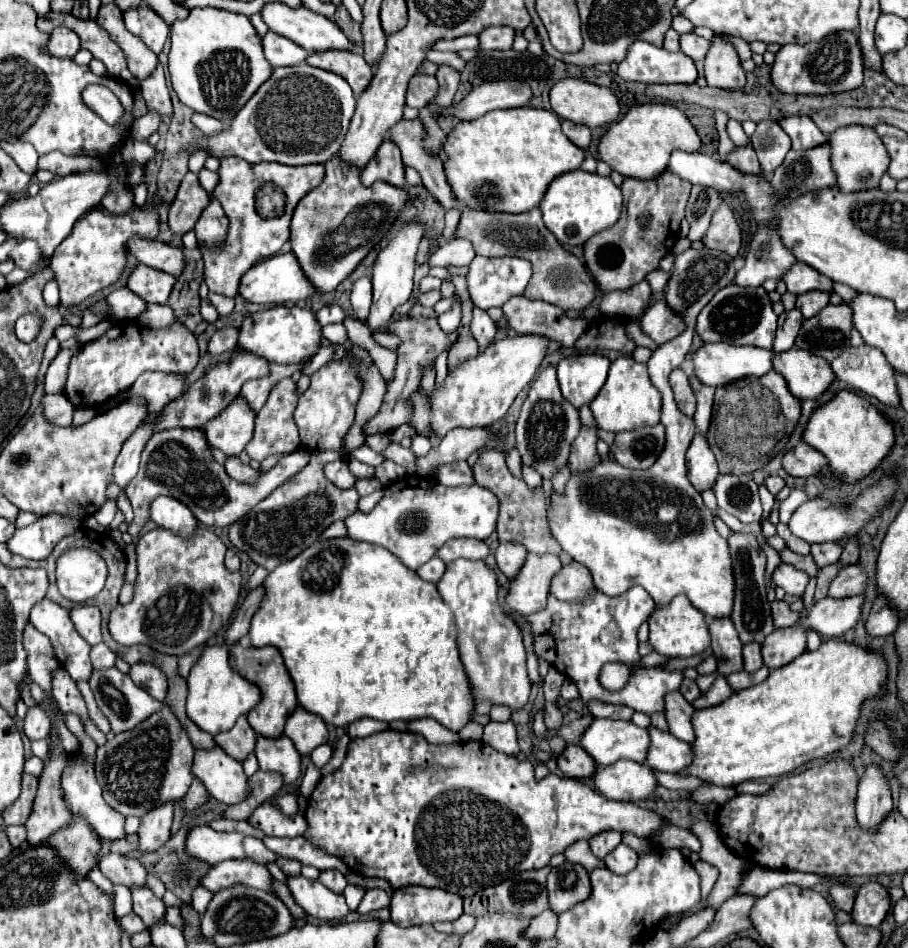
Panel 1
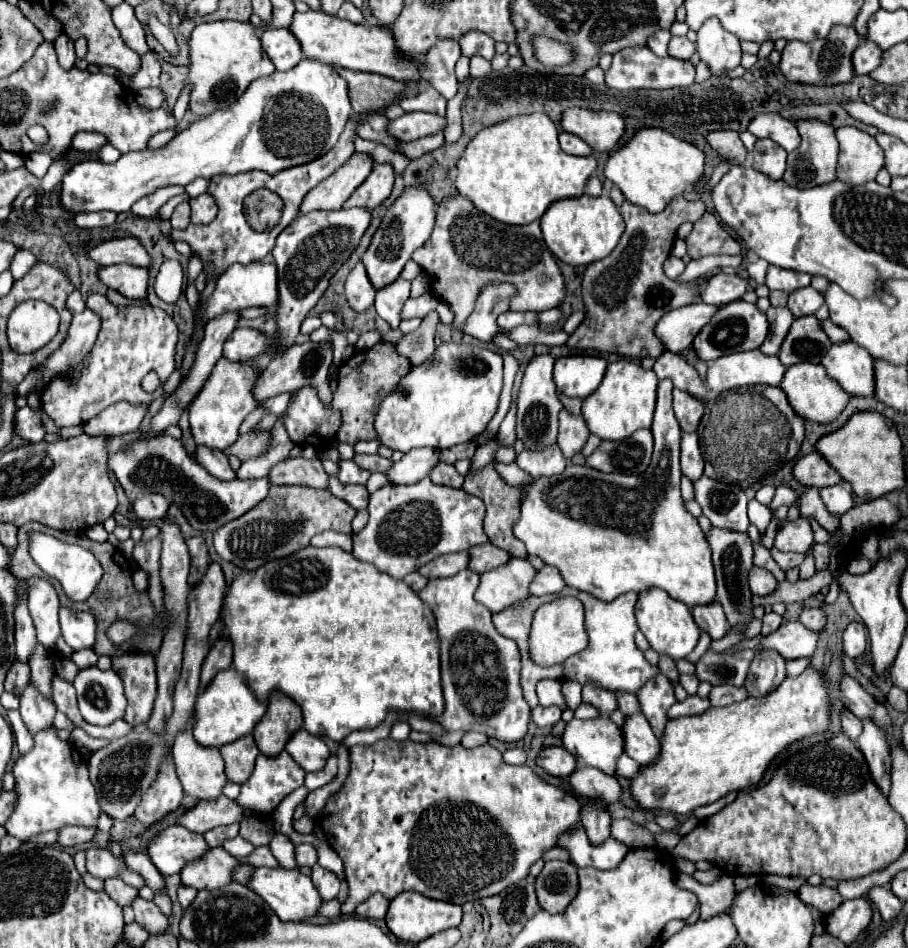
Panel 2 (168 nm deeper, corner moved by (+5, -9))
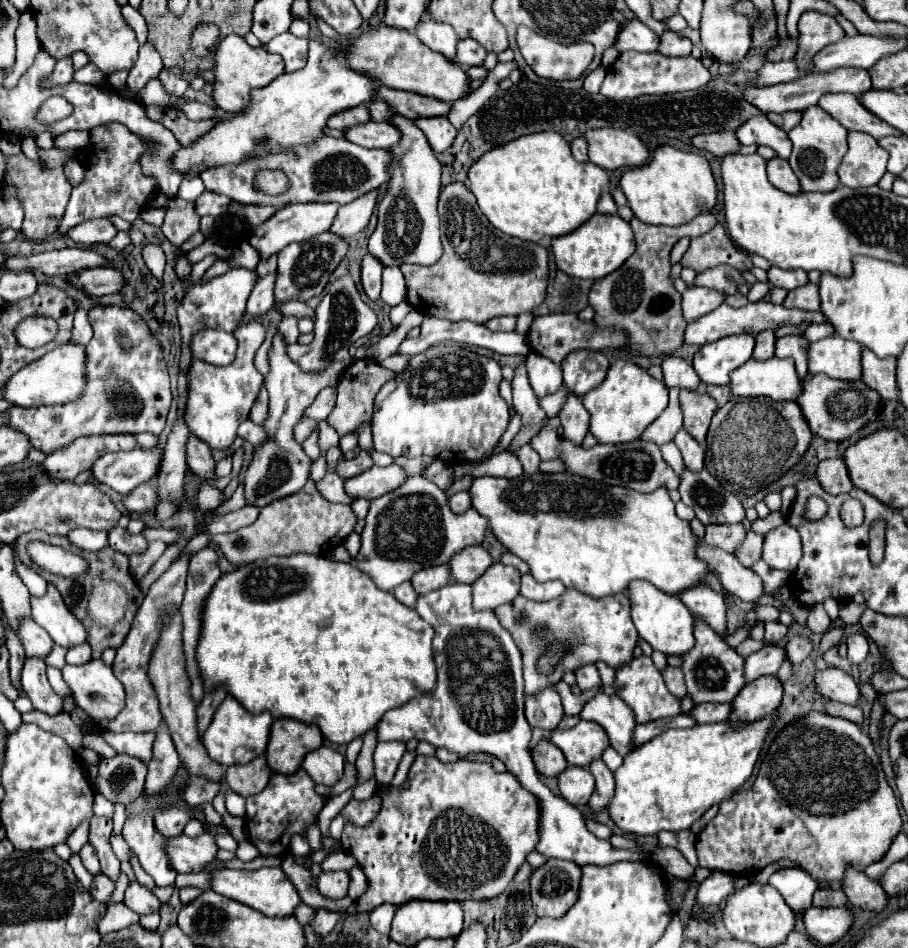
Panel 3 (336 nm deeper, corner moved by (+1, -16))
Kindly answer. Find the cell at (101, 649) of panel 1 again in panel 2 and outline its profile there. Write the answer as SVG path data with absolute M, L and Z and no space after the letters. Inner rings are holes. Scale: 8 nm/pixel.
M79 649L79 651L73 651L73 653L71 653L71 661L73 661L79 669L93 667L93 665L97 665L97 653L95 653L93 649Z

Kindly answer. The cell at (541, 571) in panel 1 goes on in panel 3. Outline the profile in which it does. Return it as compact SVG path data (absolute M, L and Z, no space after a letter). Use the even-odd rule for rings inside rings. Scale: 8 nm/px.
M501 562L493 564L481 580L473 584L473 608L477 610L495 610L501 604L513 602L519 596L521 572L513 566Z

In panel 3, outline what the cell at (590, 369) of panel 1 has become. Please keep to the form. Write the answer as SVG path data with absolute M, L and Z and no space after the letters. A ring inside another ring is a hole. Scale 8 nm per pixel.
M591 350L571 352L563 364L563 384L575 396L585 396L589 390L597 388L609 370L605 354Z

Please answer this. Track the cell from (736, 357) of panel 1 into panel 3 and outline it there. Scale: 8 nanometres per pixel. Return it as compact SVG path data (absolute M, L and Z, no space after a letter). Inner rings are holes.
M773 358L773 360L747 360L739 368L731 372L731 396L735 398L747 398L747 396L769 396L773 400L795 400L801 392L801 380L795 374L795 366L791 358Z

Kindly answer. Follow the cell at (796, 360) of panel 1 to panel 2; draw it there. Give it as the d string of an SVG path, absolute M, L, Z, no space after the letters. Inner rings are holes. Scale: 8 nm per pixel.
M797 363L797 365L789 367L783 377L781 389L785 391L785 395L797 415L801 415L803 419L809 419L809 421L817 421L817 423L835 421L849 403L849 395L841 389L841 385L837 385L837 381L833 381L821 365L813 365L813 363Z

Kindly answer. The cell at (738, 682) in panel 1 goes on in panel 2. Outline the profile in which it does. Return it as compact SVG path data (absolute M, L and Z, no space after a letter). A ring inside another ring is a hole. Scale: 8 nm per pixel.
M717 685L717 687L713 687L711 693L709 693L711 707L725 707L725 705L731 705L731 703L737 703L737 701L743 701L743 699L747 699L745 687Z

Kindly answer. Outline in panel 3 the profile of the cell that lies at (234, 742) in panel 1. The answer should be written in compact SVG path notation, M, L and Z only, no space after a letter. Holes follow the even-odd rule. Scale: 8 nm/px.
M255 756L249 764L233 764L225 772L225 782L233 792L247 798L255 792L261 792L271 776L271 768L265 762L265 756Z

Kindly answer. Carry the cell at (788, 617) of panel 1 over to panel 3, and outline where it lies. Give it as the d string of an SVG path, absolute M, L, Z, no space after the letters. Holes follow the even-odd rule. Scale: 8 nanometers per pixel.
M765 622L765 642L775 644L787 636L787 626L781 622Z

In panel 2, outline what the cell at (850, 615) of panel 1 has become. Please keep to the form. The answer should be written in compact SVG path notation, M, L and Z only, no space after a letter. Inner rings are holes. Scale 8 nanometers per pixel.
M791 621L791 623L781 625L771 635L763 637L757 651L773 649L785 661L811 657L813 651L815 651L815 645L817 645L817 637L819 637L819 633L813 633L813 631L805 629L799 621Z

